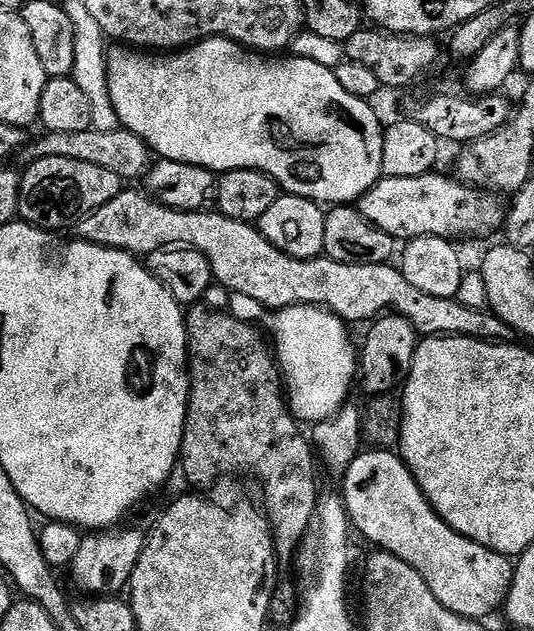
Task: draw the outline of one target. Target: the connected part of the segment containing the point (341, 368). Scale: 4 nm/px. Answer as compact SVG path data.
M296 305L295 307L283 307L277 312L278 315L278 347L276 343L276 351L280 356L281 367L280 370L284 376L285 386L288 388L288 406L295 419L301 421L306 425L317 425L319 423L328 422L334 418L337 413L347 405L348 400L351 398L350 390L353 389L354 383L356 387L356 376L360 371L360 355L356 350L356 343L350 340L351 328L348 326L346 320L334 315L331 311L327 311L325 307L309 307L308 305Z

